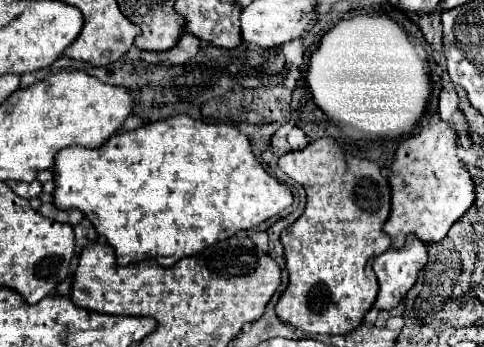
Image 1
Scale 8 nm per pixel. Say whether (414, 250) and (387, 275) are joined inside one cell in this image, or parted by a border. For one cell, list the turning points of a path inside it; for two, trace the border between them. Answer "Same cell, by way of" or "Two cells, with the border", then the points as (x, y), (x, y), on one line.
Same cell, by way of (393, 267)

